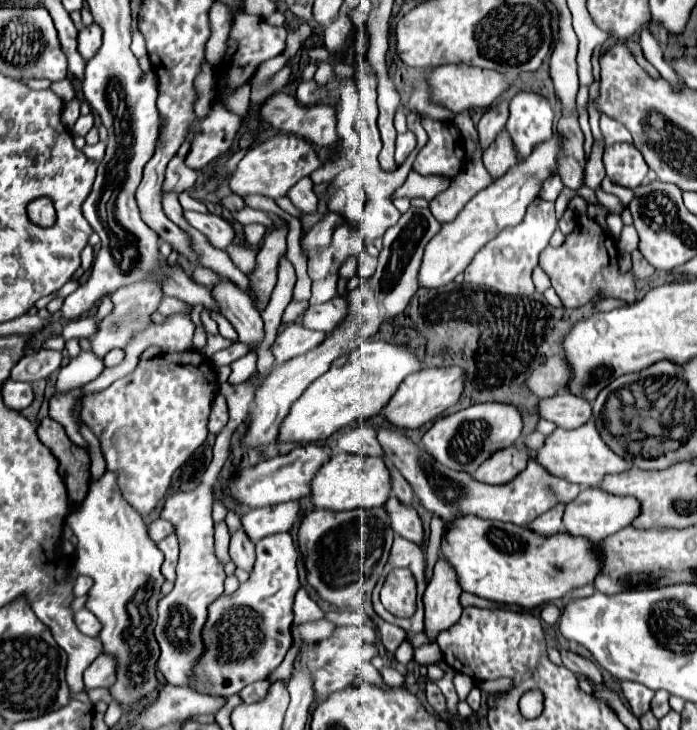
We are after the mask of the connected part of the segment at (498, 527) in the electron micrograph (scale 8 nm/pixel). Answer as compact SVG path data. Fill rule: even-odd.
M475 515L457 517L447 525L441 541L441 557L457 573L463 591L521 609L535 609L553 599L561 599L571 589L591 583L597 571L601 571L593 543L587 539L571 539L565 533L539 537L525 527L487 521Z

